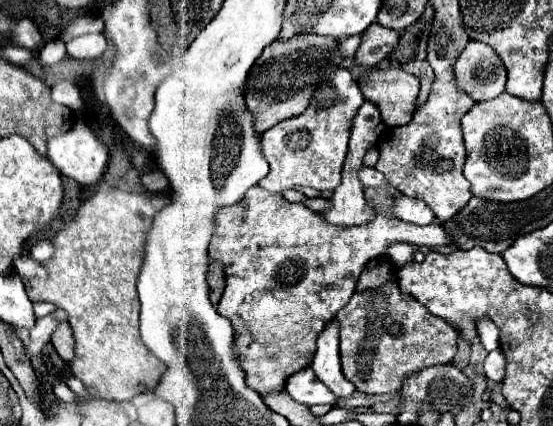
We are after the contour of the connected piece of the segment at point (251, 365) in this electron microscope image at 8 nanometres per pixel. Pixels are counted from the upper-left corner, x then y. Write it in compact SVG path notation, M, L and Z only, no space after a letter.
M258 184L252 186L240 204L220 208L216 212L216 230L210 240L208 256L224 266L226 290L218 304L218 314L226 316L236 330L236 352L240 366L246 372L246 382L260 396L282 390L286 380L312 364L316 352L316 338L334 320L336 312L344 308L356 290L356 282L366 262L374 256L382 256L394 242L408 242L416 246L444 246L452 238L440 222L428 226L416 226L402 220L388 220L378 214L370 224L340 228L322 220L304 204L292 204L282 194L268 192Z

